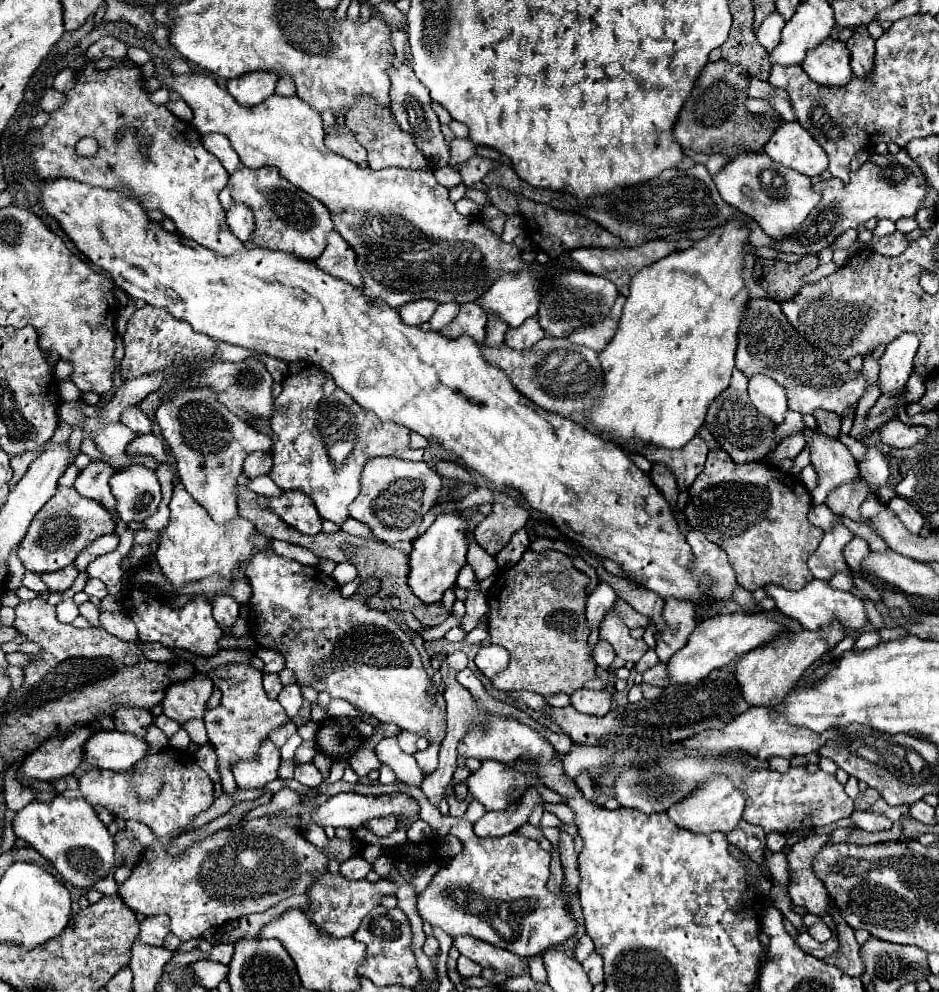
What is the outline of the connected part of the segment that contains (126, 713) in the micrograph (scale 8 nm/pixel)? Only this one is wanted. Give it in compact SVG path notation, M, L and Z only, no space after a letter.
M117 706L117 710L113 712L113 720L115 730L145 736L147 726L153 722L153 716L149 710L137 710L133 706Z

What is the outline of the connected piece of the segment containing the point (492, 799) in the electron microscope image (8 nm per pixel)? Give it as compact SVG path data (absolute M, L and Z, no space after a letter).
M495 760L481 762L481 768L465 780L473 798L487 810L505 810L509 806L507 794L513 788L527 788L537 782L541 782L537 776L509 770L505 764Z

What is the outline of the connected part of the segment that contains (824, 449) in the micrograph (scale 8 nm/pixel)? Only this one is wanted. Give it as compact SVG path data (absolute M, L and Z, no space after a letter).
M813 430L809 450L811 464L819 476L819 486L811 492L813 504L823 504L827 492L839 484L861 480L857 460L839 438L825 438L825 434Z

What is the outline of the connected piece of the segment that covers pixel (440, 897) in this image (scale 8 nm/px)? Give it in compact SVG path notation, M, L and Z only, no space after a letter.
M457 820L449 834L463 842L463 852L449 866L443 866L425 892L417 896L417 910L423 920L443 928L449 936L471 934L521 958L557 948L577 932L567 894L549 892L551 854L539 848L537 840L519 832L501 838L475 836L471 822Z

